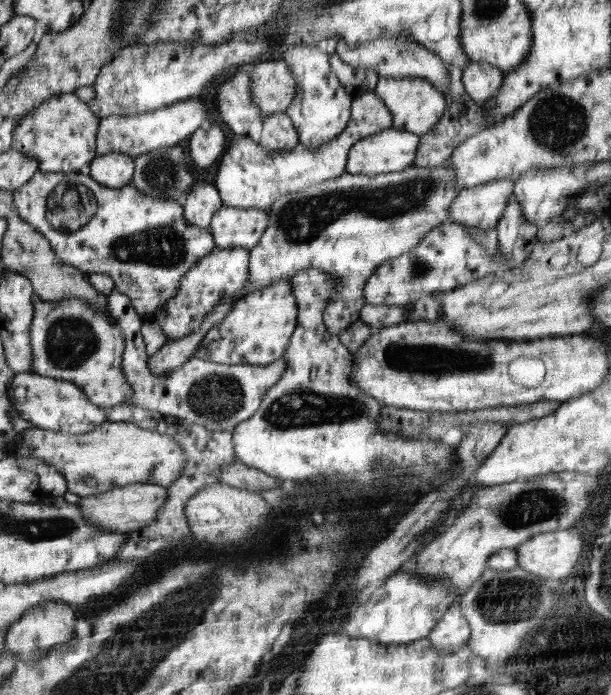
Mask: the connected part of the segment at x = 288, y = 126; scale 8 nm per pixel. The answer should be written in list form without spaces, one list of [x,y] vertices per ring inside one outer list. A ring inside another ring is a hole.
[[[286,112],[265,116],[263,123],[260,145],[265,149],[284,151],[299,144],[299,134]]]

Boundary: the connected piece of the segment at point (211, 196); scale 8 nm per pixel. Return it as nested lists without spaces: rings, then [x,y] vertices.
[[[196,183],[184,196],[182,206],[189,223],[209,228],[214,212],[219,210],[223,203],[215,185]]]

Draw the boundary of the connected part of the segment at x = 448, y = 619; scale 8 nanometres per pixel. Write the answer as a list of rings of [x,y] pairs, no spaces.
[[[457,603],[452,604],[426,639],[432,642],[432,646],[436,650],[446,652],[446,654],[454,654],[454,652],[458,652],[460,646],[467,644],[470,638],[470,624],[464,619]]]

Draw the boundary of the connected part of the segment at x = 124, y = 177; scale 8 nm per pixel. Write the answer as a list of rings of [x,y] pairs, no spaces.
[[[102,154],[90,163],[91,177],[107,187],[128,186],[135,176],[134,158],[126,154]]]

